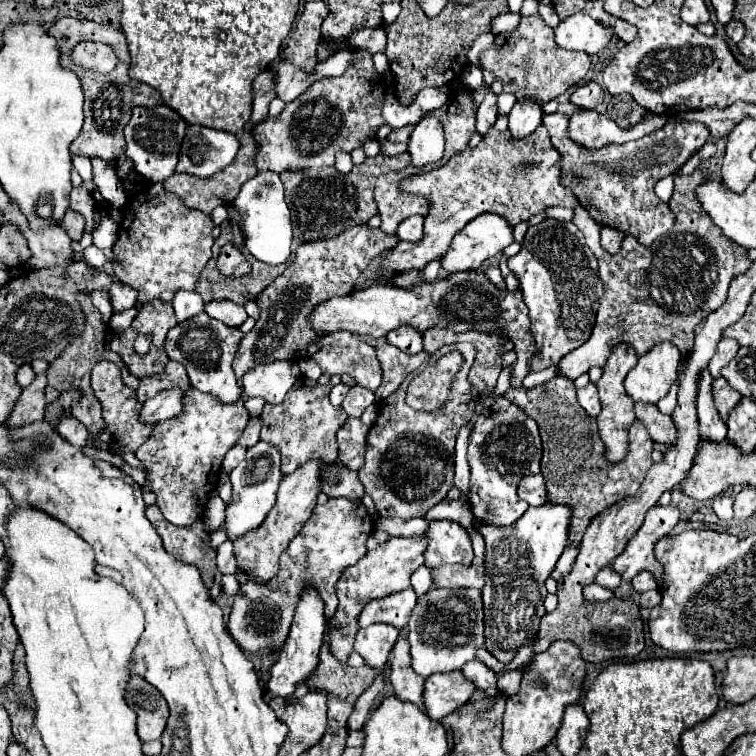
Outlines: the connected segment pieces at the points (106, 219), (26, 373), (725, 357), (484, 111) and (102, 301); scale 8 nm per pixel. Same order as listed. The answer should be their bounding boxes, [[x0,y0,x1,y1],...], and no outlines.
[[93,215,119,249],[17,363,35,387],[709,337,739,377],[477,91,497,137],[91,289,113,323]]

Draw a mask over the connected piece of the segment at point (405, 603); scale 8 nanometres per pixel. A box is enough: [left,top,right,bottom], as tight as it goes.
[359,589,417,629]

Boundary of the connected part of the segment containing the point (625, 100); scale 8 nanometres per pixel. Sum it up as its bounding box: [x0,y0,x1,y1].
[607,93,645,127]

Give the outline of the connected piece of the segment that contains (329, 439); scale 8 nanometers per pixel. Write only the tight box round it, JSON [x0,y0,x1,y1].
[261,377,347,475]

